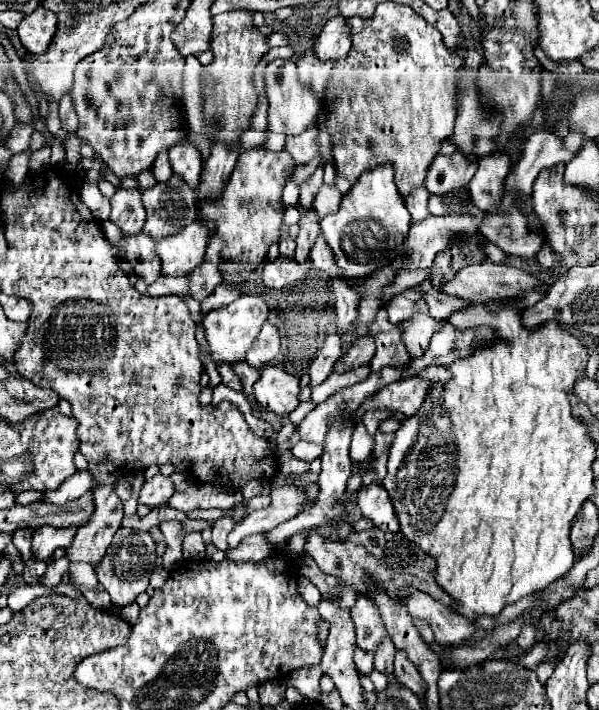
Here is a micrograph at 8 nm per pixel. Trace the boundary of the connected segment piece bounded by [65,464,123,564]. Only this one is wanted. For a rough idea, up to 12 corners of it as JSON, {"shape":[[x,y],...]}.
{"shape":[[89,464],[95,512],[65,550],[72,561],[97,564],[123,522],[113,490],[117,474]]}

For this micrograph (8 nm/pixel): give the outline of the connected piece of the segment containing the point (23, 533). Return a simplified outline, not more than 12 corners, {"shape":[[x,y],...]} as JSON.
{"shape":[[17,528],[13,542],[23,558],[31,556],[31,528]]}

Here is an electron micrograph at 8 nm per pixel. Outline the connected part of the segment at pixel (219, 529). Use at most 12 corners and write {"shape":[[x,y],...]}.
{"shape":[[219,518],[213,526],[213,544],[227,550],[225,538],[235,520]]}

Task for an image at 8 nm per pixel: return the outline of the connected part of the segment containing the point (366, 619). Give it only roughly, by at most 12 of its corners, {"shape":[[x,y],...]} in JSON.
{"shape":[[357,596],[351,608],[357,646],[375,652],[389,636],[377,606]]}

